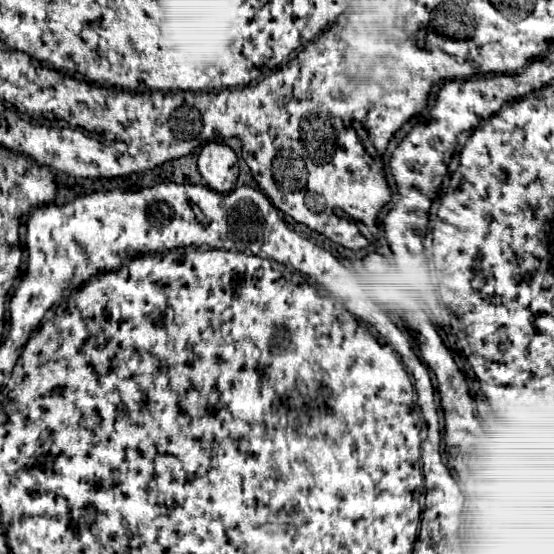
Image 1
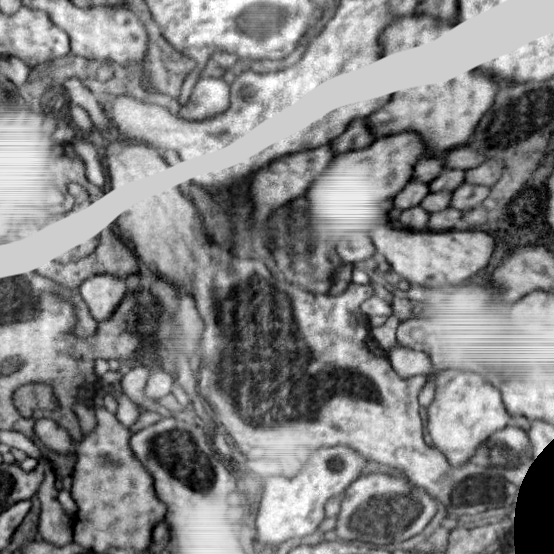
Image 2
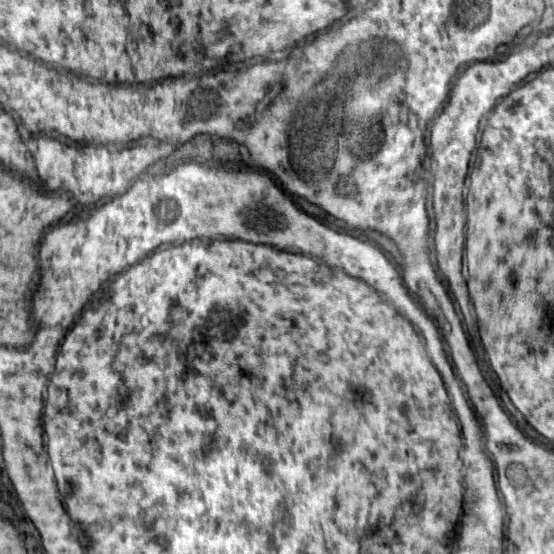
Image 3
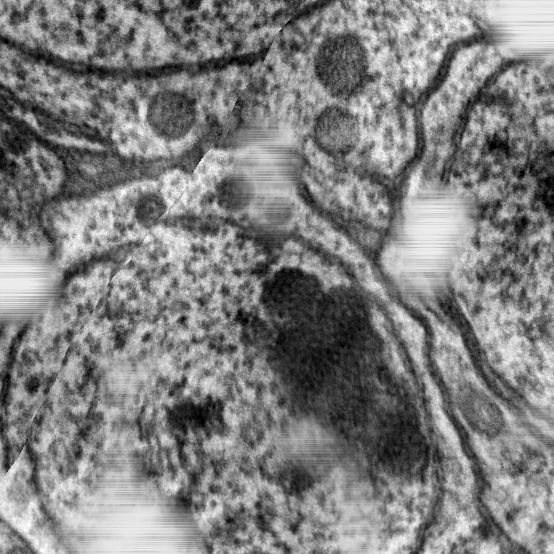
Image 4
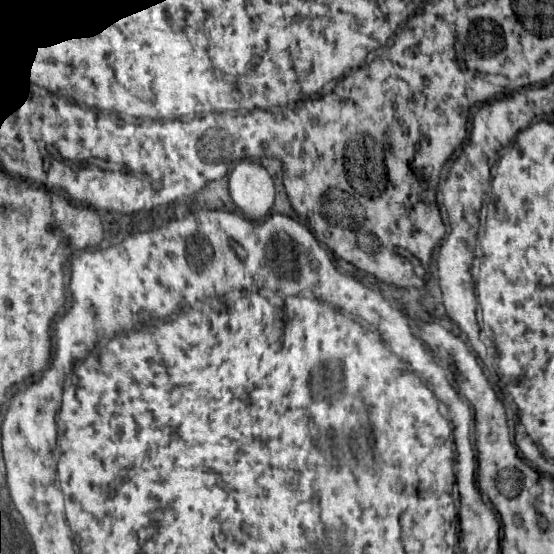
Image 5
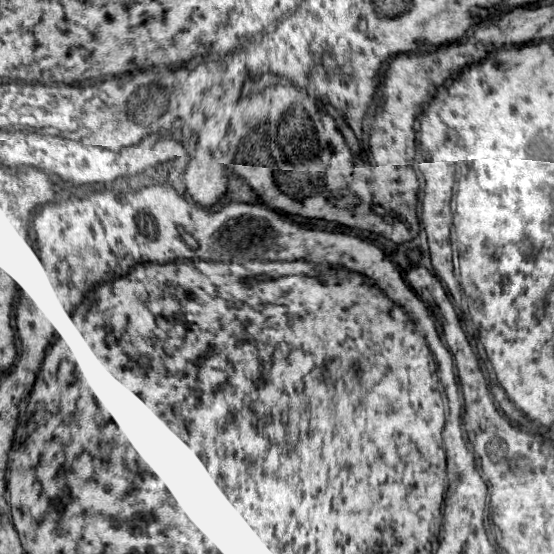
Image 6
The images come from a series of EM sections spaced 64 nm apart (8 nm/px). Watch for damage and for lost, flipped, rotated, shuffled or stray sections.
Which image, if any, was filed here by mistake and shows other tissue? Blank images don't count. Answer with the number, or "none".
2

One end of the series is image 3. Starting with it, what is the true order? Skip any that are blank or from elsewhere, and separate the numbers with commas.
3, 6, 1, 5, 4

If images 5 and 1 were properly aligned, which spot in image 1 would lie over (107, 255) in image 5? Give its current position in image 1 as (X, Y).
(65, 213)

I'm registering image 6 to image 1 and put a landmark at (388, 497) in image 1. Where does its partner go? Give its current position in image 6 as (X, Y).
(411, 470)

